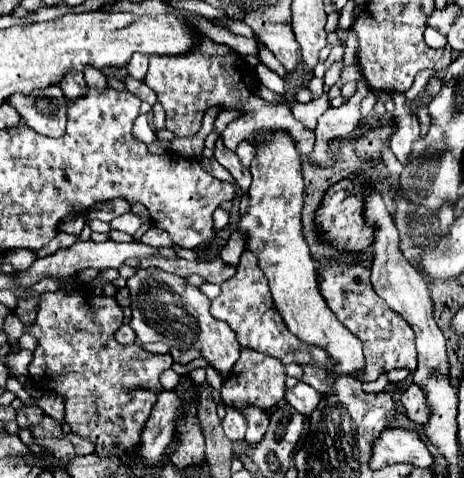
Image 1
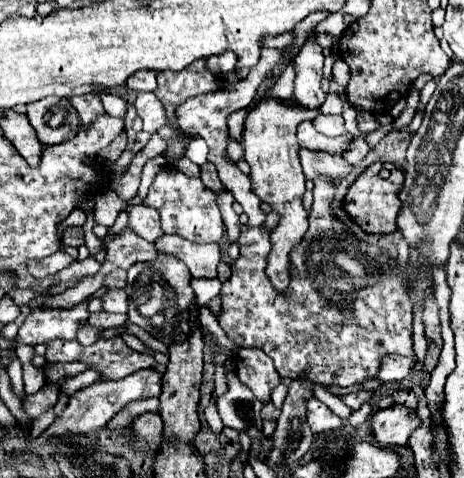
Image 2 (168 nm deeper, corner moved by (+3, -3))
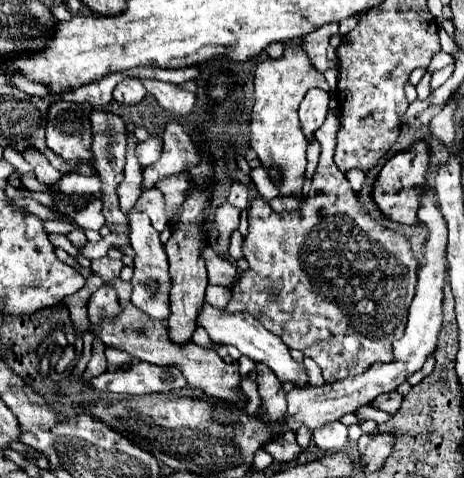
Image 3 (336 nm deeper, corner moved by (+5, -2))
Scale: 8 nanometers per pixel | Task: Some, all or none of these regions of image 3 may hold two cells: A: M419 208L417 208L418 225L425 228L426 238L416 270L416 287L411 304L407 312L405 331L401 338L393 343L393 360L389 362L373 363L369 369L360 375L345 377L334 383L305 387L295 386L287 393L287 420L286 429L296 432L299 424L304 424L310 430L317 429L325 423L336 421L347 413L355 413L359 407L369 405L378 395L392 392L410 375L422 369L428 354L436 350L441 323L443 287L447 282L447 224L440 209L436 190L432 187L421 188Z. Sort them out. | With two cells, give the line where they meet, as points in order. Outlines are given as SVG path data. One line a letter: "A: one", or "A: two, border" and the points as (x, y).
A: one

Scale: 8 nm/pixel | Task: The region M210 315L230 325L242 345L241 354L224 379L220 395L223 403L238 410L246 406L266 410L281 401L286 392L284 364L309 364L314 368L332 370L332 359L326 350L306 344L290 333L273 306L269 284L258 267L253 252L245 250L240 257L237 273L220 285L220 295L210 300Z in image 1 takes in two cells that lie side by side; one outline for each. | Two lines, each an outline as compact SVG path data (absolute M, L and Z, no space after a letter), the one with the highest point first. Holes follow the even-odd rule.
M245 250L240 257L237 273L220 285L220 295L210 300L210 315L230 325L242 348L254 349L262 355L278 359L282 364L309 364L326 372L332 370L332 359L326 350L299 341L285 326L275 311L269 284L253 252Z
M242 348L239 359L231 368L227 378L224 379L220 395L226 406L230 405L238 410L252 406L265 411L277 405L284 398L287 376L284 364L278 359L262 355L251 348Z

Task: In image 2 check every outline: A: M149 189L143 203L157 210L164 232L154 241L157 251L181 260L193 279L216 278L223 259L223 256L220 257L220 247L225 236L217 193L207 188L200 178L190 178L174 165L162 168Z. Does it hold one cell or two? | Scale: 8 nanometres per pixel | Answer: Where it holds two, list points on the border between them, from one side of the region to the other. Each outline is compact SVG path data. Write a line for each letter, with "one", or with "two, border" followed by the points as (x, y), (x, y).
A: two, border (164, 234), (177, 234), (196, 243), (218, 242), (220, 244)

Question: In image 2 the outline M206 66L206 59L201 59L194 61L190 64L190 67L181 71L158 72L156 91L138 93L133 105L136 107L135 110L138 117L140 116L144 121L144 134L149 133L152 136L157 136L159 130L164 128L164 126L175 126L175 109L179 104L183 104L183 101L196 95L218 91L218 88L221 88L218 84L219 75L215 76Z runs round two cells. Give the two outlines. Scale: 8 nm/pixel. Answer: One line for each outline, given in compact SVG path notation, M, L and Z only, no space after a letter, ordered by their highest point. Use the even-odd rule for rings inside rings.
M201 59L181 71L157 73L157 87L154 94L166 109L167 125L175 126L175 109L179 104L183 104L183 101L221 88L218 84L219 75L215 76L206 66L206 59Z
M153 92L138 93L137 98L133 104L136 108L138 117L144 121L144 134L151 134L157 136L160 129L167 126L168 115L162 102L158 100L156 94Z

